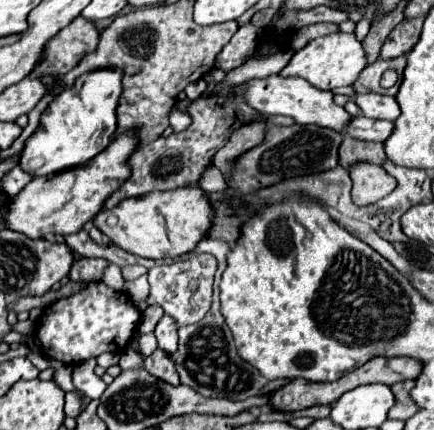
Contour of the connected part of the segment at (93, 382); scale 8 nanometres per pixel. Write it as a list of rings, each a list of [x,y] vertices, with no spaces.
[[[89,359],[89,361],[73,365],[71,375],[73,375],[73,383],[79,391],[83,391],[89,399],[99,399],[107,385],[103,383],[103,379],[99,379],[93,373],[93,369],[95,369],[95,359]]]

